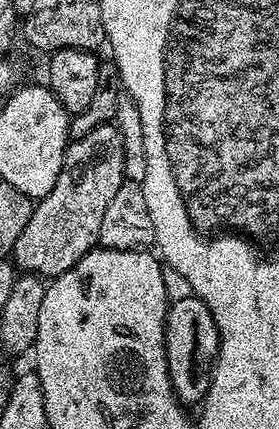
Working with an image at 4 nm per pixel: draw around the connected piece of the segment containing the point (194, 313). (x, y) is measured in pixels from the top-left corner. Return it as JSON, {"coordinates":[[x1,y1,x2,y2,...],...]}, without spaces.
{"coordinates":[[196,295,186,297,184,301,169,304,169,312,165,314,165,348,167,349,167,367,173,382,173,391,182,404,200,404,209,392,209,381,213,364,217,362,217,351,221,347,221,334,215,325,215,317,211,317,211,309]]}

